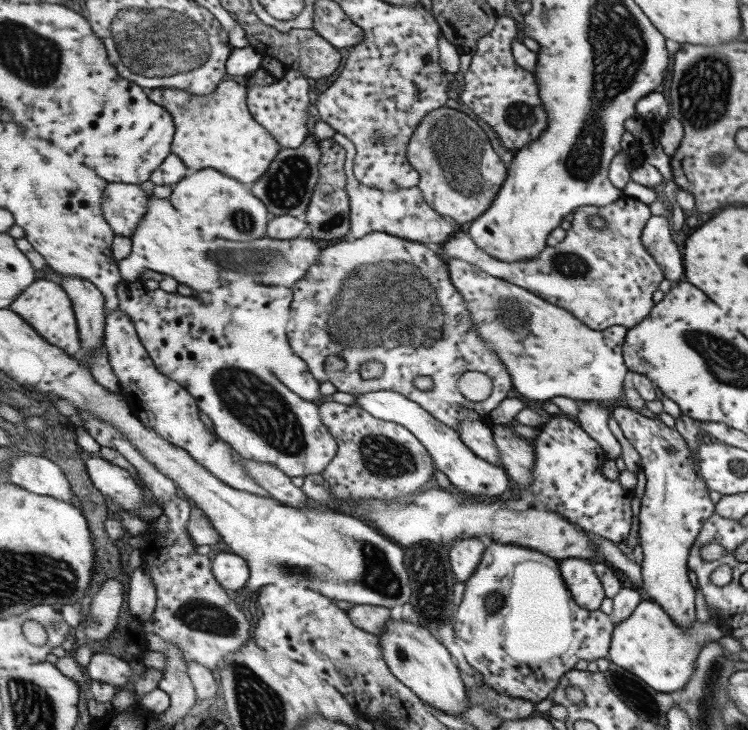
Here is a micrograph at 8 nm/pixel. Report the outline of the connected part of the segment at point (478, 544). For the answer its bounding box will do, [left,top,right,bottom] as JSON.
[449,538,489,581]

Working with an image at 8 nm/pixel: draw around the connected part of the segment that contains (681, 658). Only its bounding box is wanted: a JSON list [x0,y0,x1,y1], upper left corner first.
[607,600,725,693]

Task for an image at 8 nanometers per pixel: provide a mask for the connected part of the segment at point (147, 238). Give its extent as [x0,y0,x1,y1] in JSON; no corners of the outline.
[119,195,323,296]

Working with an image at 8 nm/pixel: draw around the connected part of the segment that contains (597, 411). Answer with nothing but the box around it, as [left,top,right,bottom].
[575,400,620,459]

